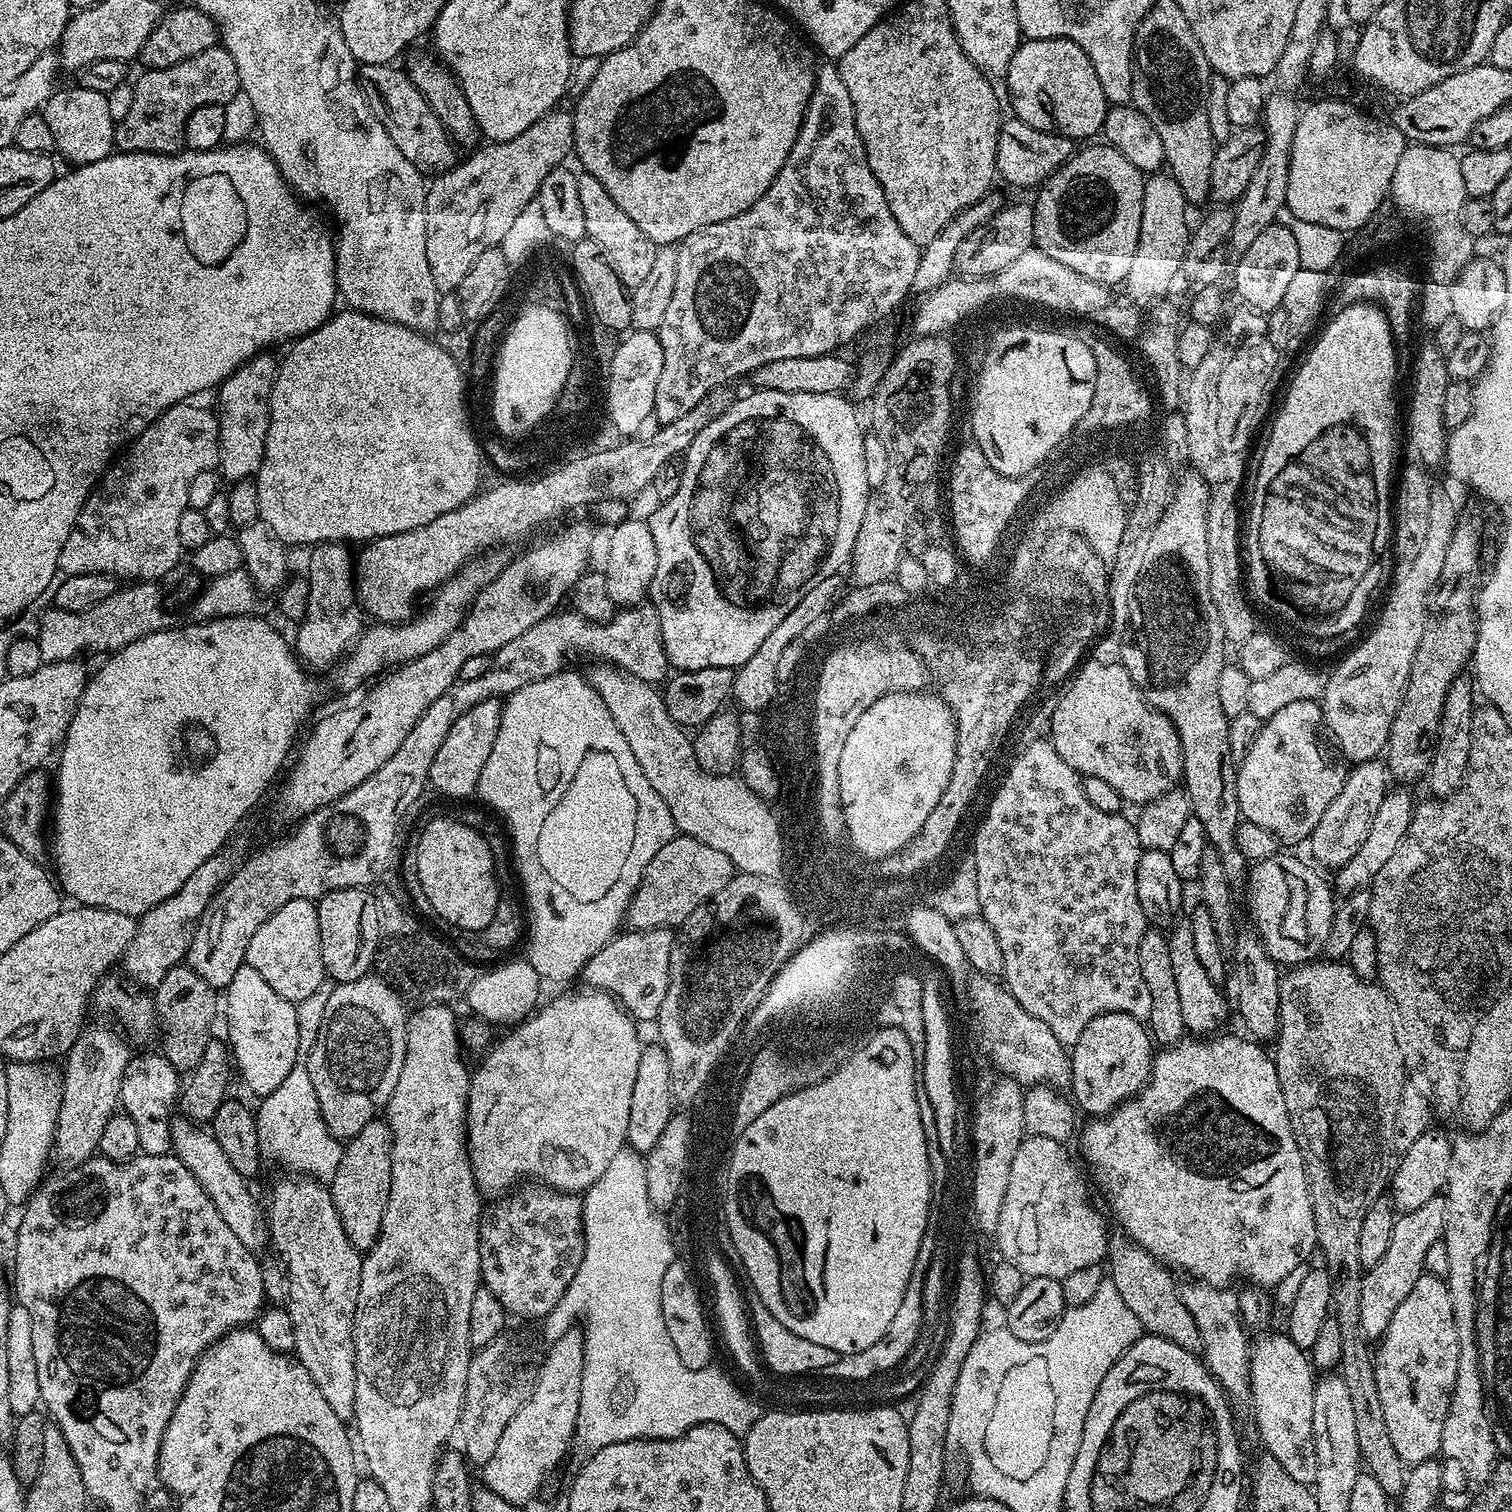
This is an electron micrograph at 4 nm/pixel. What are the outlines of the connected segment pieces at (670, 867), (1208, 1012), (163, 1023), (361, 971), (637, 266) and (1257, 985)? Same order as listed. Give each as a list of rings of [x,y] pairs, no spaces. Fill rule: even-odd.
[[[677,834],[654,858],[650,858],[650,866],[660,862],[660,874],[652,874],[652,910],[660,912],[660,922],[654,922],[654,928],[671,928],[684,923],[698,906],[702,906],[714,894],[724,889],[734,875],[730,858],[706,846],[706,842],[698,842],[694,838]]]
[[[1180,918],[1172,925],[1167,933],[1168,945],[1170,946],[1170,963],[1174,969],[1174,979],[1178,985],[1178,998],[1182,1005],[1182,1022],[1189,1033],[1204,1038],[1209,1034],[1216,1034],[1221,1031],[1224,1019],[1230,1012],[1230,1004],[1224,1001],[1220,993],[1221,985],[1206,974],[1202,967],[1202,961],[1198,959],[1198,950],[1194,946],[1194,930],[1191,919]]]
[[[187,966],[172,968],[170,974],[156,984],[156,1018],[162,1036],[164,1032],[162,1054],[177,1073],[187,1074],[194,1066],[198,1066],[198,1062],[202,1062],[202,1053],[214,1036],[212,1019],[216,1016],[216,996],[217,989],[211,988],[206,978]]]
[[[367,887],[334,890],[316,904],[324,971],[336,984],[354,982],[373,971],[380,941],[380,904],[368,891]]]
[[[581,171],[576,181],[578,199],[582,201],[582,214],[586,218],[587,236],[594,238],[594,242],[599,242],[602,250],[606,250],[610,266],[614,266],[614,274],[622,278],[624,287],[629,290],[638,287],[654,266],[654,254],[658,245],[650,238],[646,238],[646,234],[642,234],[642,229],[618,207],[618,202],[614,202],[614,198],[606,194],[606,186],[602,186],[598,178]]]
[[[1249,930],[1249,932],[1237,931],[1234,936],[1236,945],[1232,948],[1232,956],[1230,952],[1230,980],[1232,976],[1232,984],[1236,987],[1236,1004],[1234,1000],[1234,1008],[1240,1011],[1240,1016],[1244,1019],[1244,1024],[1248,1027],[1247,1035],[1255,1038],[1257,1041],[1271,1041],[1276,1035],[1276,1027],[1278,1022],[1278,990],[1280,989],[1281,969],[1276,961],[1270,958],[1268,951],[1264,949],[1264,941],[1261,940],[1259,932]]]

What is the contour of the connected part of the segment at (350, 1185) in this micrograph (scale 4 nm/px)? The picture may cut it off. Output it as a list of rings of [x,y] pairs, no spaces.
[[[377,1118],[366,1122],[352,1140],[343,1145],[344,1153],[338,1170],[330,1182],[334,1210],[342,1218],[346,1238],[361,1254],[373,1248],[382,1226],[386,1202],[390,1202],[390,1162],[392,1161],[392,1131],[387,1119]]]

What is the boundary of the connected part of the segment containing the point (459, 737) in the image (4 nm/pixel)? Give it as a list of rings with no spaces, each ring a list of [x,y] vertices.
[[[491,696],[478,702],[478,706],[470,706],[470,710],[450,726],[450,734],[446,734],[442,746],[438,746],[438,754],[434,754],[434,762],[430,762],[428,784],[431,787],[436,787],[444,796],[468,796],[476,792],[482,766],[486,766],[490,750],[494,750],[494,738],[498,738],[501,711],[501,701]]]

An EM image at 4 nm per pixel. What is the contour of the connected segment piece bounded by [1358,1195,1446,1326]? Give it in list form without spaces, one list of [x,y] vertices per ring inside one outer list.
[[[1443,1195],[1430,1198],[1418,1210],[1410,1210],[1397,1215],[1394,1231],[1390,1233],[1386,1254],[1378,1261],[1378,1266],[1367,1269],[1362,1278],[1362,1302],[1358,1302],[1360,1324],[1387,1324],[1390,1318],[1402,1306],[1406,1294],[1414,1290],[1414,1282],[1425,1275],[1424,1263],[1428,1260],[1428,1251],[1441,1243],[1446,1222],[1446,1202]]]

